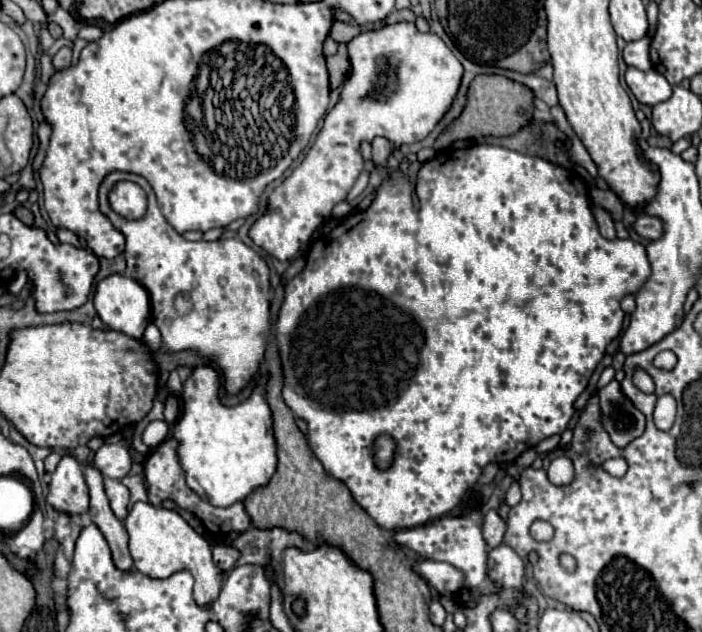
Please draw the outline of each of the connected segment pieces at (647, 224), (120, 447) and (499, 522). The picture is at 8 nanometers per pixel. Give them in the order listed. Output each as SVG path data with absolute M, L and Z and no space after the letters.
M637 214L633 230L647 240L655 240L655 238L659 238L659 234L663 234L663 226L659 226L659 222L655 222L655 218L651 218L647 214Z
M124 441L104 443L93 458L93 466L107 478L125 478L131 470L131 456Z
M489 510L485 514L485 522L483 522L483 538L487 542L489 548L495 548L503 542L503 534L507 530L505 520L497 514L497 510Z

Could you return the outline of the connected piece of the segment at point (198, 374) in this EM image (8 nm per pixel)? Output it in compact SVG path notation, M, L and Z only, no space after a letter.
M213 366L195 368L183 386L183 392L181 392L183 414L173 428L173 436L179 442L177 454L185 470L187 486L195 494L199 494L203 500L211 502L213 506L231 506L235 502L243 502L255 488L267 486L267 482L275 474L275 466L277 466L275 438L271 434L271 410L267 402L263 402L263 382L267 382L267 378L261 378L253 394L245 402L233 408L219 404L219 384L221 382Z

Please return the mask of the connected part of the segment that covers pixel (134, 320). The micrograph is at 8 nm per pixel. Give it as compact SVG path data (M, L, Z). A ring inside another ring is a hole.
M111 274L103 280L97 282L95 286L95 298L93 298L95 310L99 314L99 318L111 328L111 330L119 330L131 338L141 338L145 326L149 324L149 314L151 314L151 306L149 306L149 294L147 290L135 282L129 276L123 274Z

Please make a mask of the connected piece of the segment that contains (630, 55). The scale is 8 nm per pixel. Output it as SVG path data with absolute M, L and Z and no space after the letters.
M641 38L635 42L627 42L623 48L623 60L627 66L639 68L639 70L651 70L651 58L649 58L649 38Z

